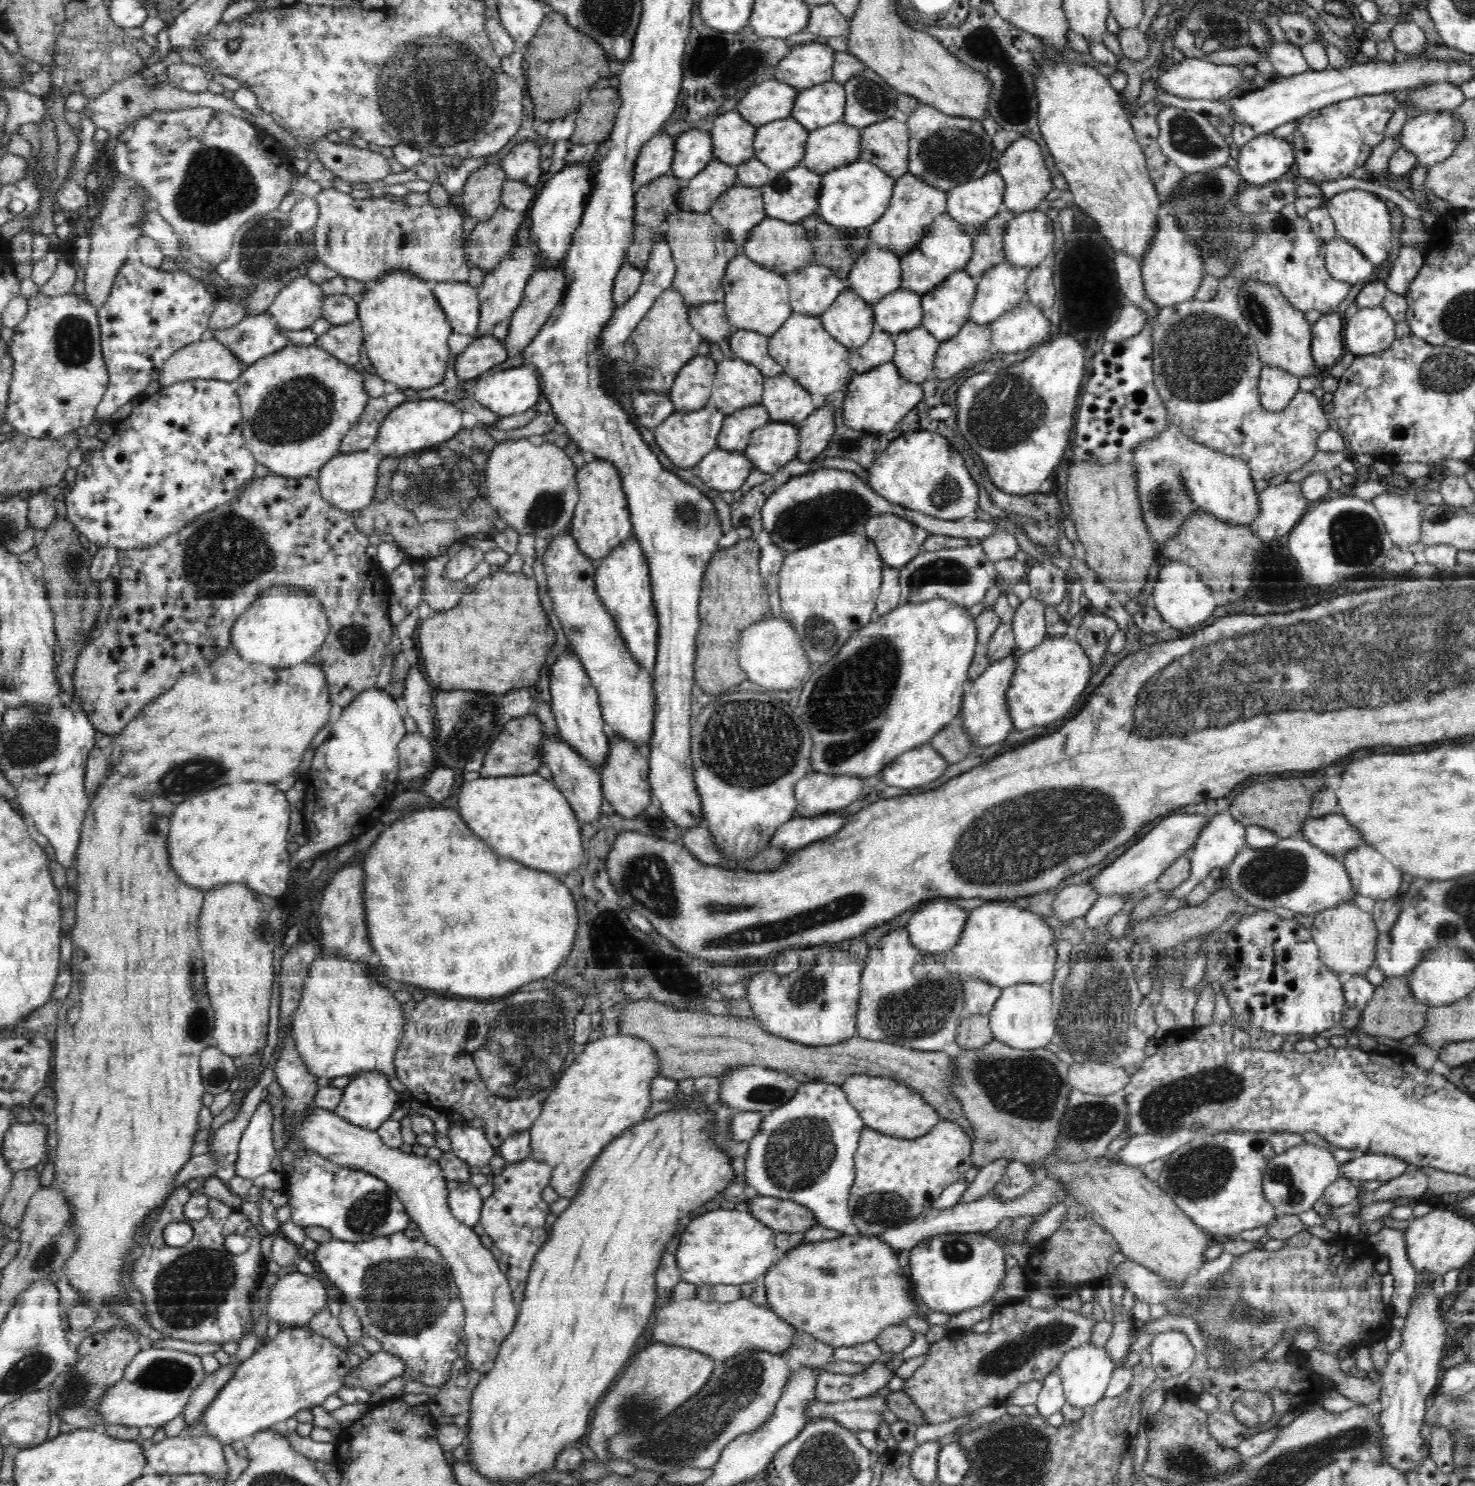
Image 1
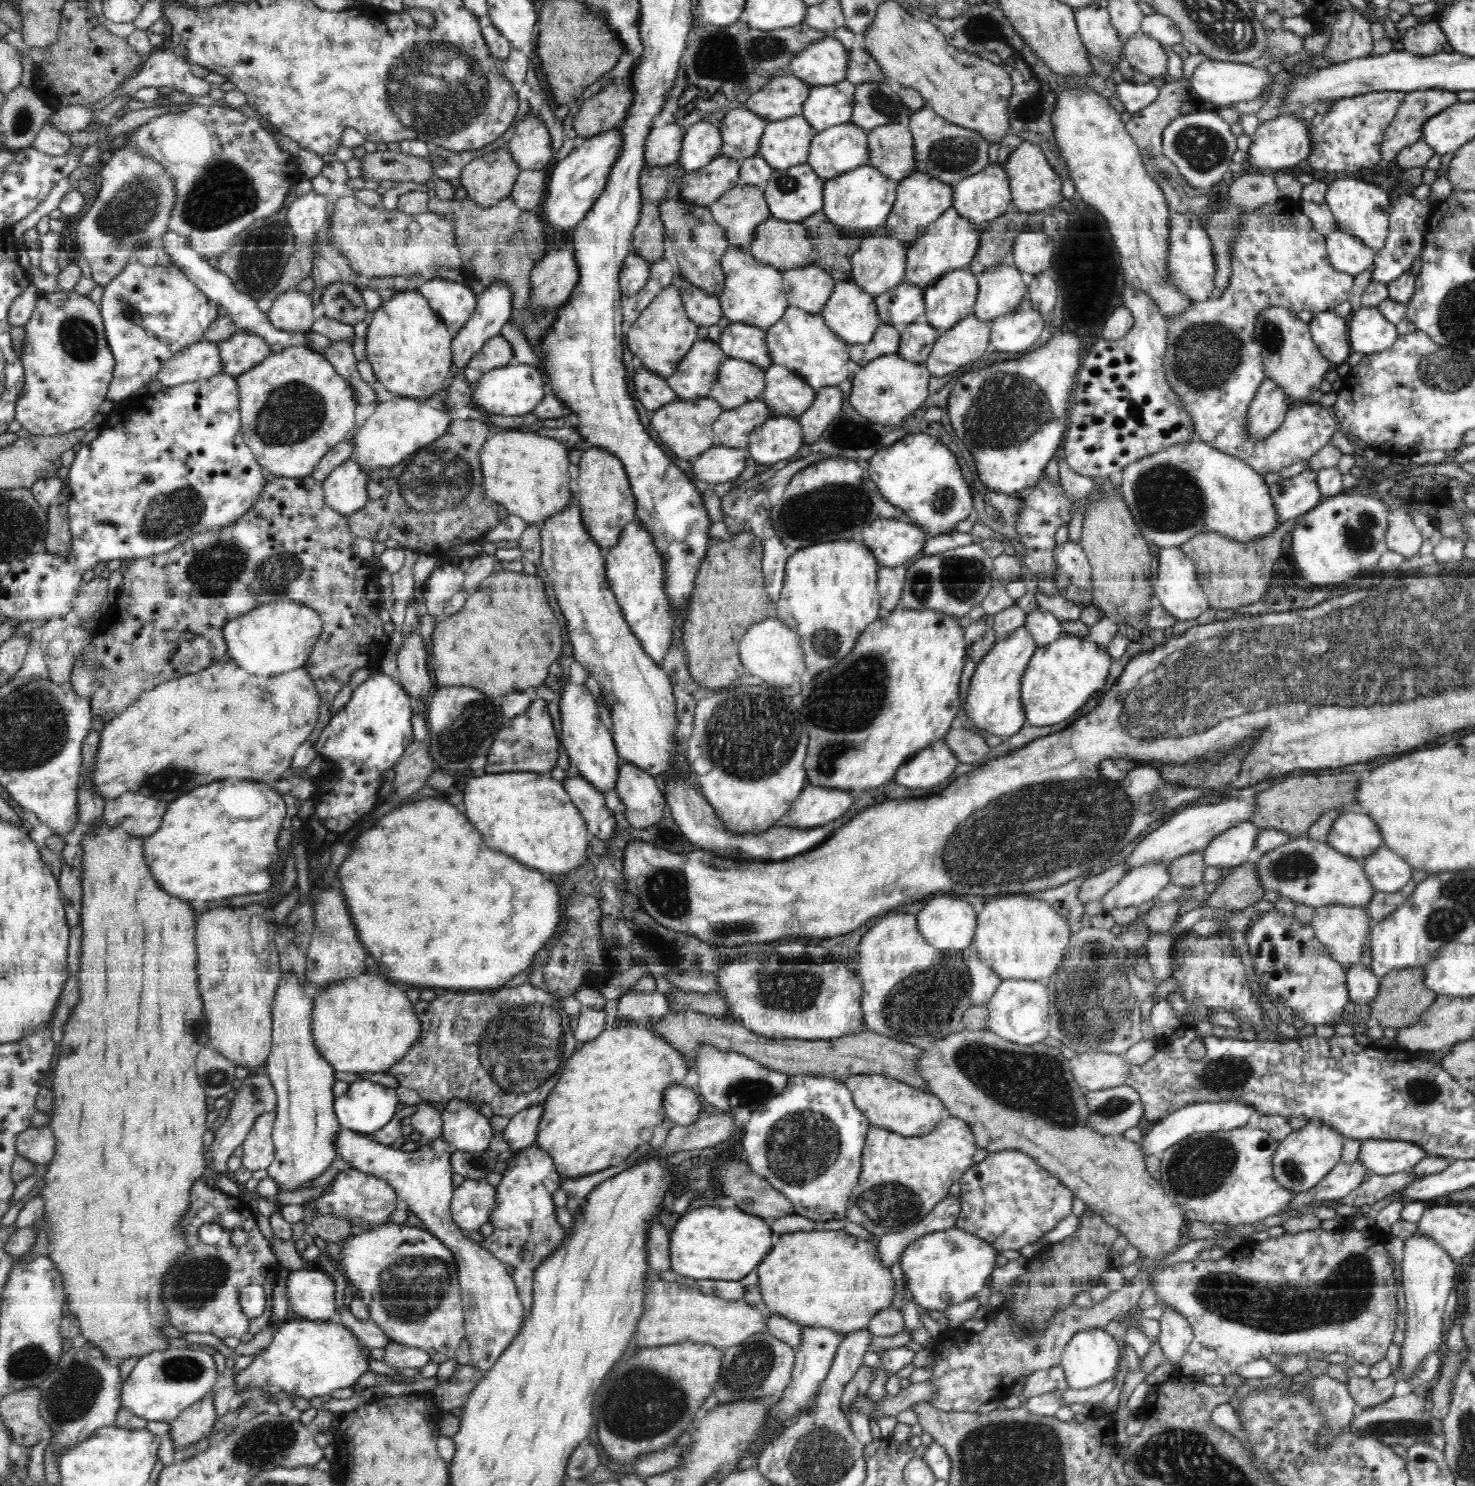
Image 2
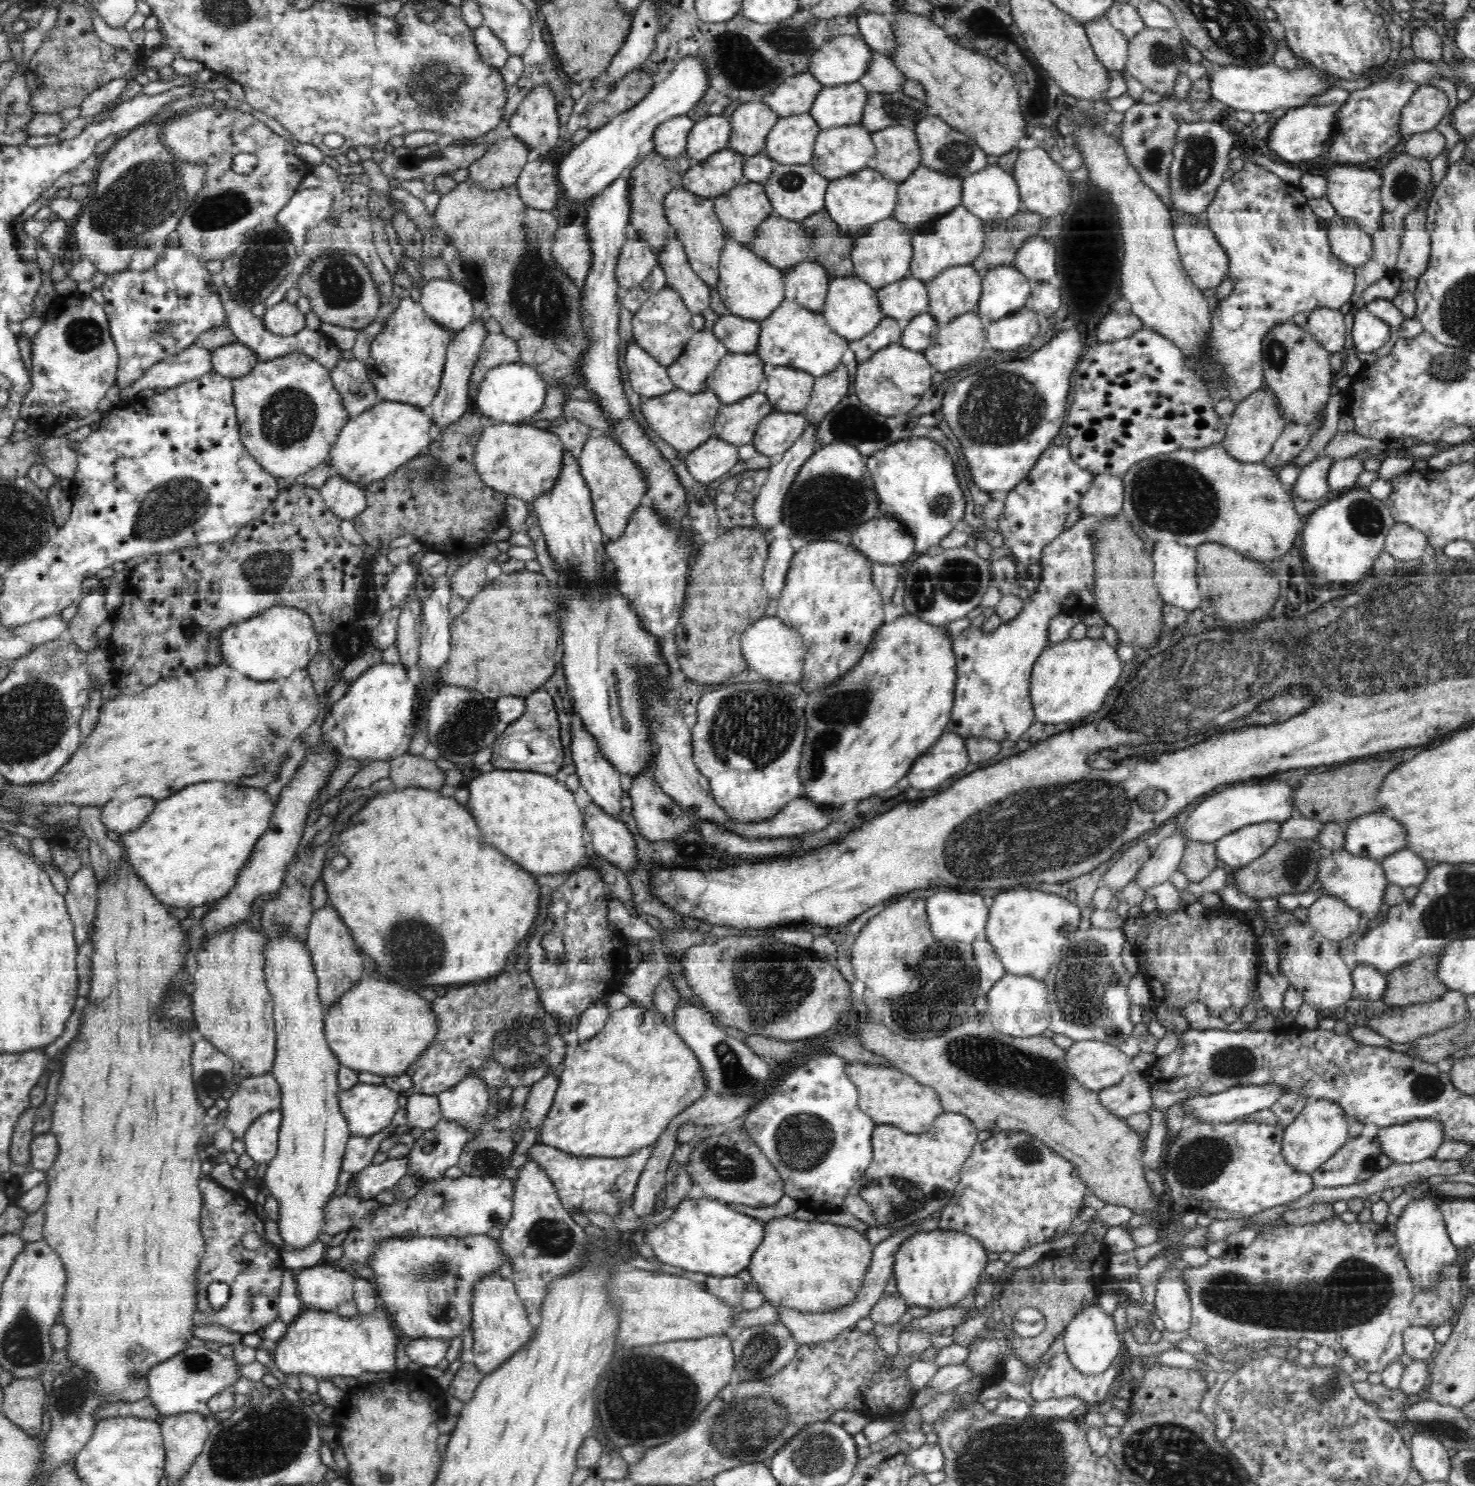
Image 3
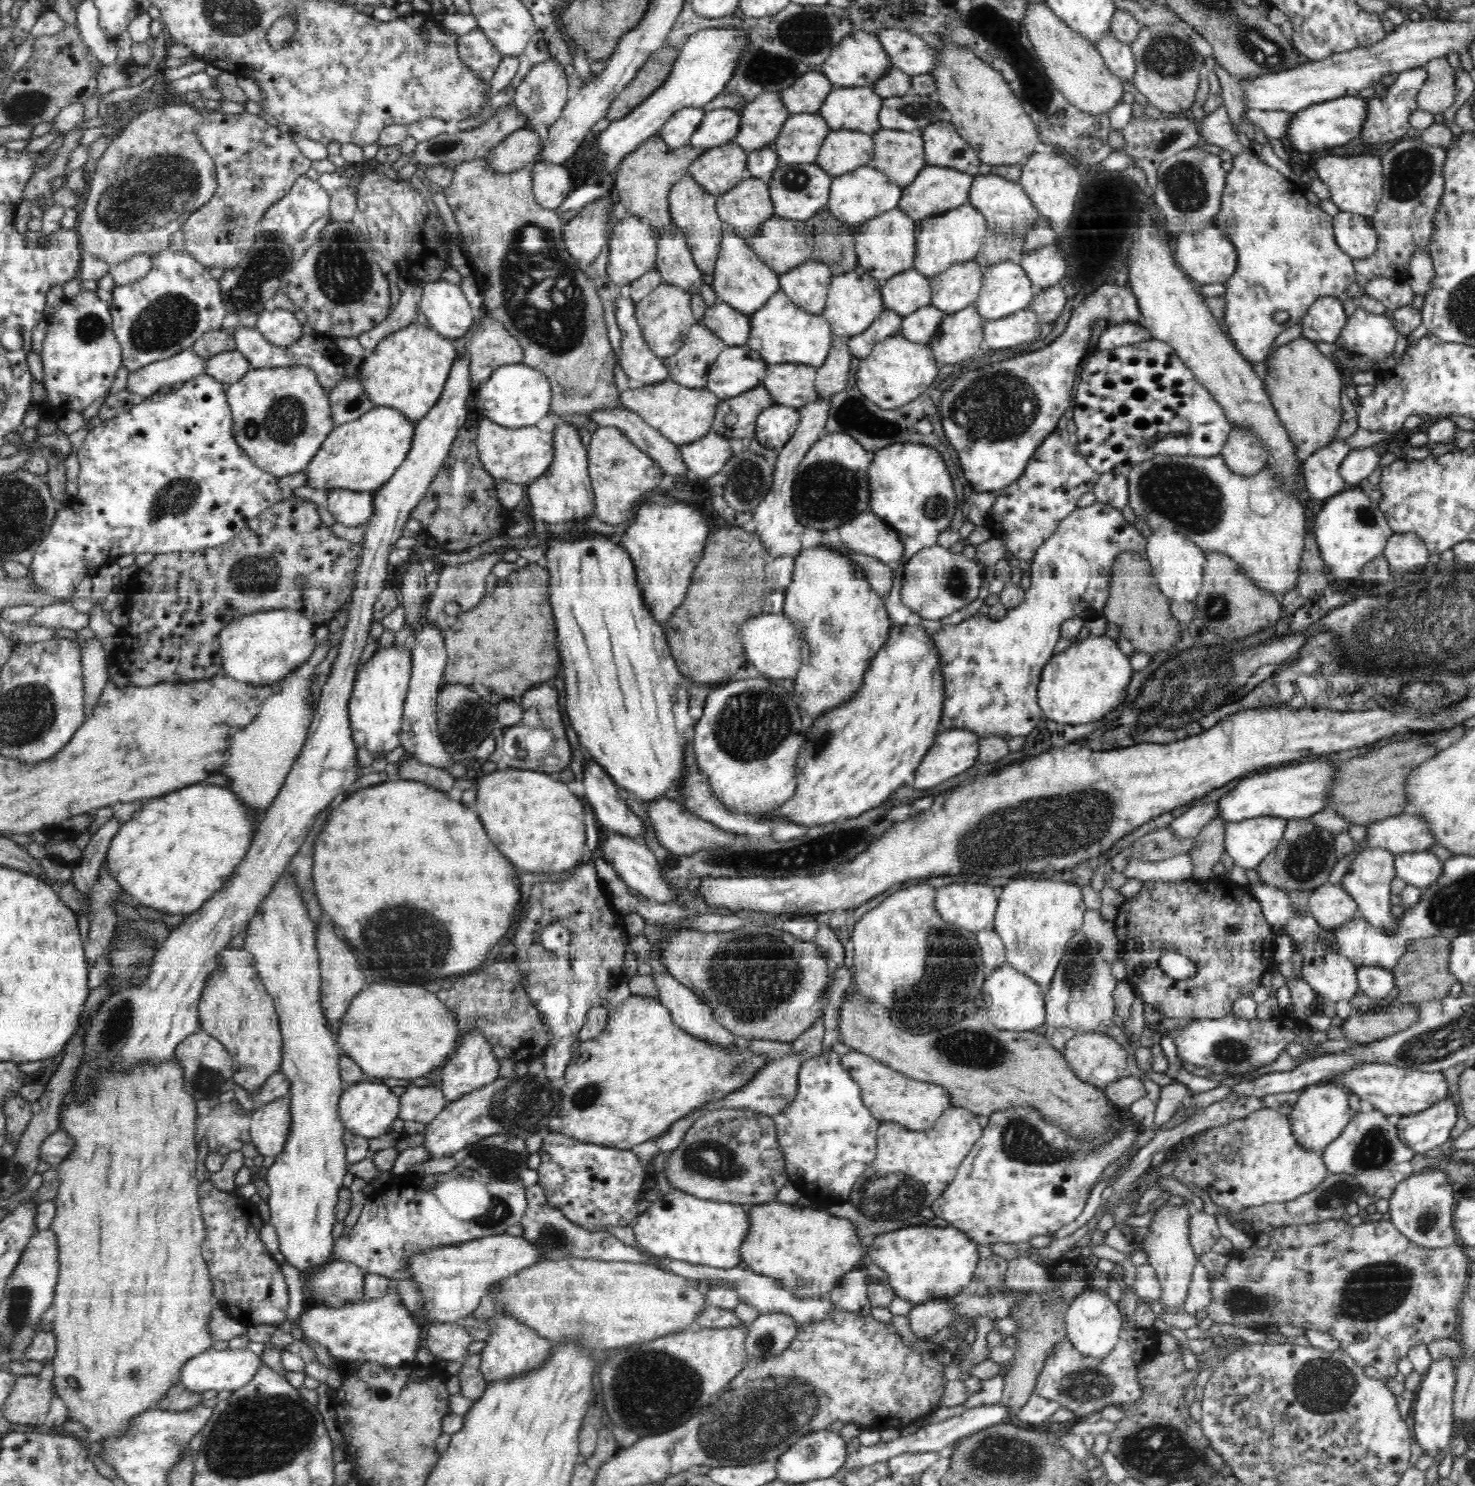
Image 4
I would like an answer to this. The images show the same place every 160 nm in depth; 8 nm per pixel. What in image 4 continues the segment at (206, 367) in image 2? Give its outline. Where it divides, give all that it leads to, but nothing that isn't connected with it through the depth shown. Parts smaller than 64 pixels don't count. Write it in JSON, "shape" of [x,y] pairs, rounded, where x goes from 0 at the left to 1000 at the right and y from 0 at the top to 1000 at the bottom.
{"shape":[[[125,236],[116,241],[107,242],[87,250],[85,262],[101,267],[111,260],[120,260],[129,254],[138,252],[140,243],[132,237]]]}

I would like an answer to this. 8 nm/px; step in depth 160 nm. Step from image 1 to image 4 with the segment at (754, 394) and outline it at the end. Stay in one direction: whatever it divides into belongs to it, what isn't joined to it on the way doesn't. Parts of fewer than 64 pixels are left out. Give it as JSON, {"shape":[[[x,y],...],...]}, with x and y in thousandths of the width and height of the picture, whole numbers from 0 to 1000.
{"shape":[[[506,232],[493,234],[481,246],[479,262],[490,270],[517,258],[521,245]]]}

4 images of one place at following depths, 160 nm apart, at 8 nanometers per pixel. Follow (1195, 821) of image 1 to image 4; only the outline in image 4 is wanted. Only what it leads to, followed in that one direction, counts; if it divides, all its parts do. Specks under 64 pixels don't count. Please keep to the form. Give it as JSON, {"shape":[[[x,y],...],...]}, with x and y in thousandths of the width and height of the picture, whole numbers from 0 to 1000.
{"shape":[[[888,513],[888,514],[873,514],[873,517],[864,517],[864,520],[856,520],[856,522],[849,522],[841,525],[840,528],[826,539],[824,551],[833,554],[843,553],[844,551],[852,550],[854,548],[866,549],[871,551],[887,550],[890,548],[895,547],[898,543],[898,532],[900,529],[900,525],[904,522],[904,514],[899,513]]]}

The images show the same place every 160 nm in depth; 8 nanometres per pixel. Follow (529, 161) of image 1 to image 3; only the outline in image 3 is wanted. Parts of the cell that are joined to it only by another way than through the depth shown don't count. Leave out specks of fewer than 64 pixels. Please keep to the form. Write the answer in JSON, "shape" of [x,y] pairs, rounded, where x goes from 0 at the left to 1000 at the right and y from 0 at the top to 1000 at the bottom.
{"shape":[[[372,57],[361,60],[347,77],[345,85],[347,92],[352,93],[362,106],[370,105],[378,97],[377,67]]]}

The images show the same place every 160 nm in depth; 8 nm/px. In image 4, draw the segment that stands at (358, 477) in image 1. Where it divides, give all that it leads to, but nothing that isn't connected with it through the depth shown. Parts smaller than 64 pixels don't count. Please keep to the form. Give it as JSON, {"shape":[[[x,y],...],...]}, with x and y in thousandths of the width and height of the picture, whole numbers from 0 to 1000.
{"shape":[[[225,329],[222,332],[222,343],[228,351],[245,355],[253,346],[252,335],[252,330]]]}

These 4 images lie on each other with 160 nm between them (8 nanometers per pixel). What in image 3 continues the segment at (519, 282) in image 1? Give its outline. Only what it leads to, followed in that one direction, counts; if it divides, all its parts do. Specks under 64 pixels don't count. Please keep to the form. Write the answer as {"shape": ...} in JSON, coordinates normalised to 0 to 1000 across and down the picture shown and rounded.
{"shape":[[[325,213],[321,215],[316,221],[311,222],[311,224],[307,225],[307,229],[303,235],[303,241],[298,263],[294,270],[289,274],[293,275],[292,283],[294,283],[294,285],[296,284],[297,289],[303,288],[315,281],[315,279],[319,277],[317,260],[319,260],[321,248],[325,240],[329,225],[331,224],[328,215]]]}

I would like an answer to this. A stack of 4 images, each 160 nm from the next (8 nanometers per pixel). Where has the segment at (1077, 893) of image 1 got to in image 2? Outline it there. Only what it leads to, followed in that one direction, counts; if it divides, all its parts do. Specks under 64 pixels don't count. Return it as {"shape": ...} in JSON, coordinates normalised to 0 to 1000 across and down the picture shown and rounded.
{"shape":[[[763,579],[750,584],[749,586],[744,589],[738,590],[732,597],[731,606],[734,609],[746,606],[751,599],[754,599],[758,593],[763,588]]]}

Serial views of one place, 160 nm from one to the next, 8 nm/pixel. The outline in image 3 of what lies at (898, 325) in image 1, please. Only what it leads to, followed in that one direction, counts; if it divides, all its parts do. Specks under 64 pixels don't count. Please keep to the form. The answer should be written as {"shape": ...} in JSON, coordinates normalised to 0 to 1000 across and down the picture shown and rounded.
{"shape":[[[618,186],[599,192],[595,195],[595,199],[599,213],[606,214],[612,218],[624,211],[628,211],[630,207],[628,190]]]}

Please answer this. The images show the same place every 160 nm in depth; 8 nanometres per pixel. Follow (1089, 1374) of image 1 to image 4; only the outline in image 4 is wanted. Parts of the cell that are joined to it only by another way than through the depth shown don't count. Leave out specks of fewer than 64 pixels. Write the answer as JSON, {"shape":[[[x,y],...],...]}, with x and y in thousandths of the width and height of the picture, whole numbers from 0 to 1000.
{"shape":[[[739,866],[731,871],[722,883],[723,901],[736,914],[748,914],[750,911],[753,911],[757,905],[761,891],[761,883],[759,879],[754,877],[751,871]]]}

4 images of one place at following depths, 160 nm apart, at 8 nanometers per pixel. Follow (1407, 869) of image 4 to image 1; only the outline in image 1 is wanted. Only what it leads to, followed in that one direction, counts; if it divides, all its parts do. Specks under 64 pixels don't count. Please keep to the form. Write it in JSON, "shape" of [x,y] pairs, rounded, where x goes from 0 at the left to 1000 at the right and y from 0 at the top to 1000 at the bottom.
{"shape":[[[921,569],[912,573],[910,579],[919,602],[934,606],[948,603],[951,587],[930,569]]]}

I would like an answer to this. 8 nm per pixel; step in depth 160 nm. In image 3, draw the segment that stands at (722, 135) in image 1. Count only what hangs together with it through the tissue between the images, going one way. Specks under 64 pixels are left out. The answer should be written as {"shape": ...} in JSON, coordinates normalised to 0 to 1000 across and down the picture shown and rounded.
{"shape":[[[517,68],[500,71],[495,79],[496,92],[493,100],[500,101],[506,106],[518,102],[520,90],[528,79],[528,77]]]}

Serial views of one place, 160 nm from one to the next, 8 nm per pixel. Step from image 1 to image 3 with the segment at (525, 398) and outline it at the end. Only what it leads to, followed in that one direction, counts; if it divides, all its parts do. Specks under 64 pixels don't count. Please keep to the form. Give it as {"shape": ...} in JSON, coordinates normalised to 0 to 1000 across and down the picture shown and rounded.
{"shape":[[[353,244],[339,246],[332,249],[325,258],[323,278],[339,285],[357,285],[367,275],[371,262],[370,257],[361,246]]]}

